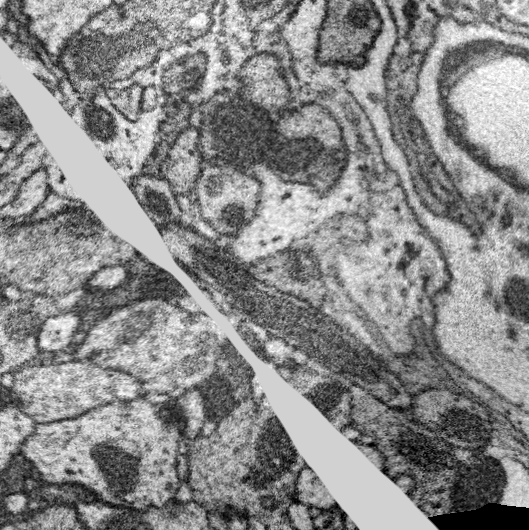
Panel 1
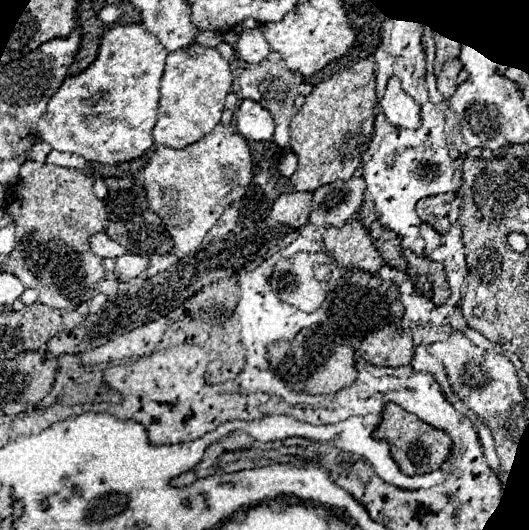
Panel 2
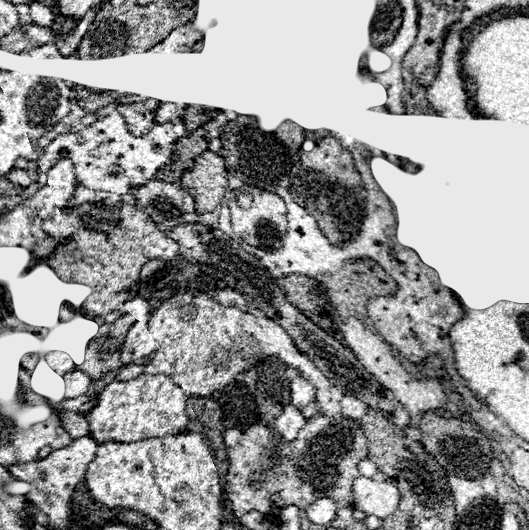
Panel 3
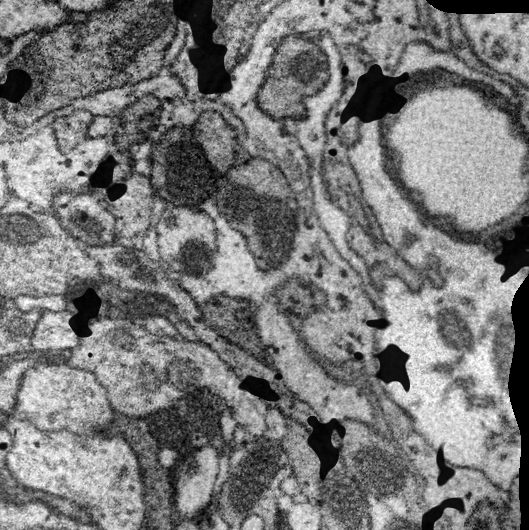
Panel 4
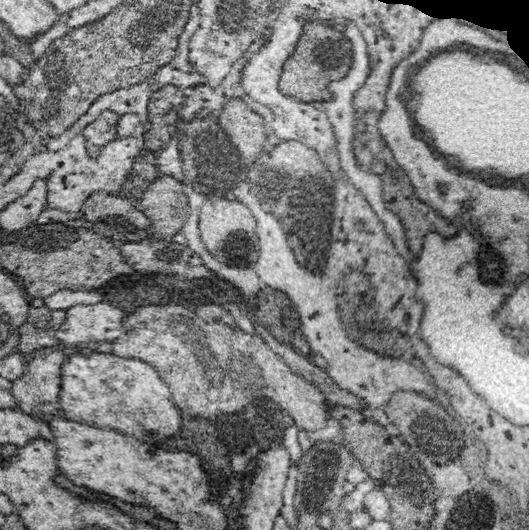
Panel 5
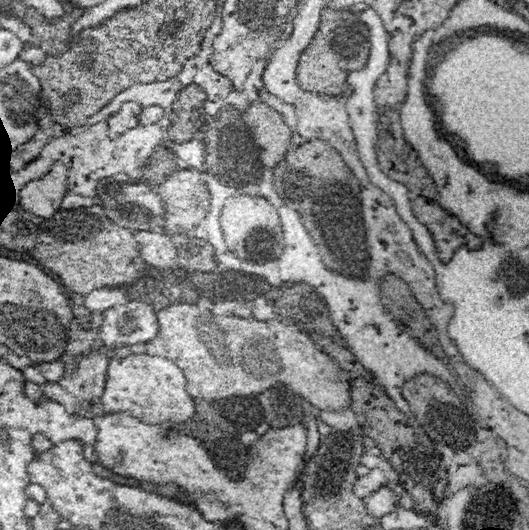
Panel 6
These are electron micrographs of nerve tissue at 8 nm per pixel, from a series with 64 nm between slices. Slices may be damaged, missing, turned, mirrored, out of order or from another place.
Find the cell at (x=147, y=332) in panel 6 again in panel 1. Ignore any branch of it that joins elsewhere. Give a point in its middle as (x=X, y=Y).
(x=57, y=333)

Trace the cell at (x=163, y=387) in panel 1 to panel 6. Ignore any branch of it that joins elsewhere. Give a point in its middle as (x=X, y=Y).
(x=223, y=357)

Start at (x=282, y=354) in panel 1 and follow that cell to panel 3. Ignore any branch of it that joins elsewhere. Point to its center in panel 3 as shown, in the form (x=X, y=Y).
(x=303, y=393)

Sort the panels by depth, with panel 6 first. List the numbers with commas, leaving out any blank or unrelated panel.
6, 5, 4, 3, 2, 1

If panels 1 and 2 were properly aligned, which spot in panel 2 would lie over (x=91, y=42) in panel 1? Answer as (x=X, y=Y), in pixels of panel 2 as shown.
(x=507, y=201)

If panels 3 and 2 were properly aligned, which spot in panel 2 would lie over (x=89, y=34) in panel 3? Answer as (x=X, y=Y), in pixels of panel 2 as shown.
(x=518, y=176)

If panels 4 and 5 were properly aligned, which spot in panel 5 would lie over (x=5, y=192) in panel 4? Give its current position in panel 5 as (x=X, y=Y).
(x=44, y=205)

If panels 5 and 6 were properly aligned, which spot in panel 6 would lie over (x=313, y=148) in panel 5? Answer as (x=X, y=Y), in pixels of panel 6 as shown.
(x=338, y=147)

